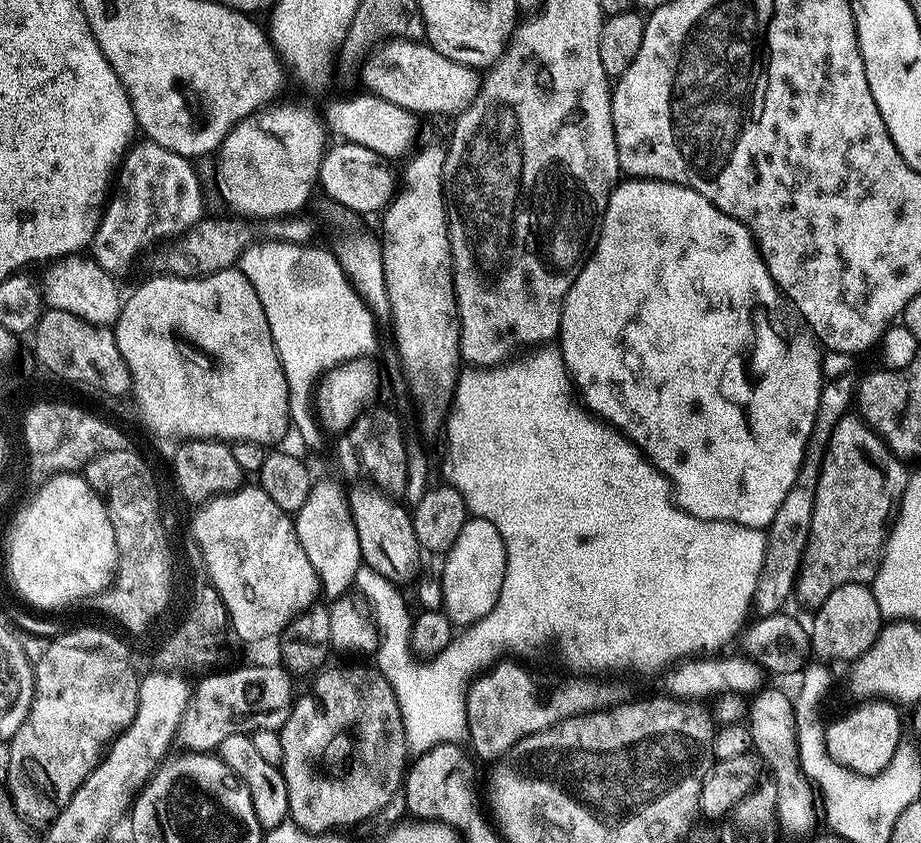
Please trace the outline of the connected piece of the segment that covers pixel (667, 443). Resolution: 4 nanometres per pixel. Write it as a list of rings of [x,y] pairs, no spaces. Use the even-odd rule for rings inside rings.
[[[624,178],[610,194],[610,202],[606,206],[606,214],[600,227],[600,236],[596,239],[596,248],[578,274],[574,286],[570,286],[570,290],[564,296],[558,347],[564,356],[564,364],[568,367],[568,375],[572,377],[573,385],[578,389],[583,403],[589,412],[599,416],[613,428],[619,428],[651,460],[652,465],[668,480],[676,503],[691,516],[767,529],[774,514],[778,514],[778,506],[782,506],[790,486],[794,486],[798,470],[804,465],[804,453],[809,451],[808,439],[812,436],[812,427],[818,414],[818,398],[822,383],[821,349],[812,348],[811,339],[804,340],[801,344],[793,343],[787,349],[784,373],[776,384],[776,392],[755,392],[748,385],[748,376],[744,373],[744,355],[749,355],[750,341],[753,338],[756,295],[759,292],[776,291],[776,283],[772,281],[772,275],[768,273],[764,259],[760,257],[760,249],[756,247],[752,233],[742,222],[718,210],[718,206],[702,198],[702,194],[681,184],[671,184],[665,180]]]

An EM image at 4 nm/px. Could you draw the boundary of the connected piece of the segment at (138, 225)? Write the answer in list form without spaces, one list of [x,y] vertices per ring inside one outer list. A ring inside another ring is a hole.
[[[150,139],[141,141],[141,144],[136,142],[129,147],[119,165],[114,195],[105,203],[104,215],[100,217],[100,225],[90,245],[91,255],[113,274],[120,273],[150,240],[158,240],[174,232],[187,233],[205,215],[204,194],[200,190],[200,180],[192,169],[193,161],[182,154],[174,154],[174,150],[166,150],[166,146],[158,146]]]

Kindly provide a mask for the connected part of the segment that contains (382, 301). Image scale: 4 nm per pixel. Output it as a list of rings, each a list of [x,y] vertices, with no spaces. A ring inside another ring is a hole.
[[[318,196],[313,199],[315,214],[328,224],[340,228],[344,236],[344,244],[338,244],[332,248],[333,256],[342,266],[343,272],[352,284],[352,288],[362,298],[364,304],[371,312],[379,331],[389,331],[392,328],[392,307],[390,306],[389,292],[386,290],[385,267],[382,266],[382,242],[381,239],[365,232],[361,220],[356,212],[342,207],[332,199],[325,196]]]

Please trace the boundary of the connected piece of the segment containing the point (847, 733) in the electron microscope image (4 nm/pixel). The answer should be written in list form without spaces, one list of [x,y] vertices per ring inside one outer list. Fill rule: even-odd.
[[[879,698],[871,702],[862,702],[858,708],[852,709],[846,716],[840,717],[825,727],[825,743],[828,751],[841,764],[851,768],[853,772],[861,772],[864,776],[873,776],[880,772],[894,758],[898,746],[902,743],[900,736],[900,712],[897,705]]]

